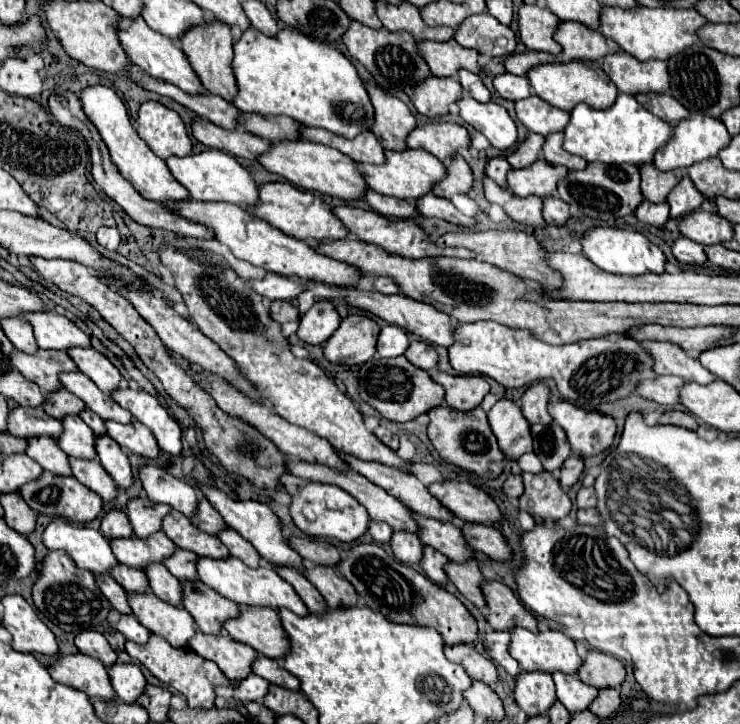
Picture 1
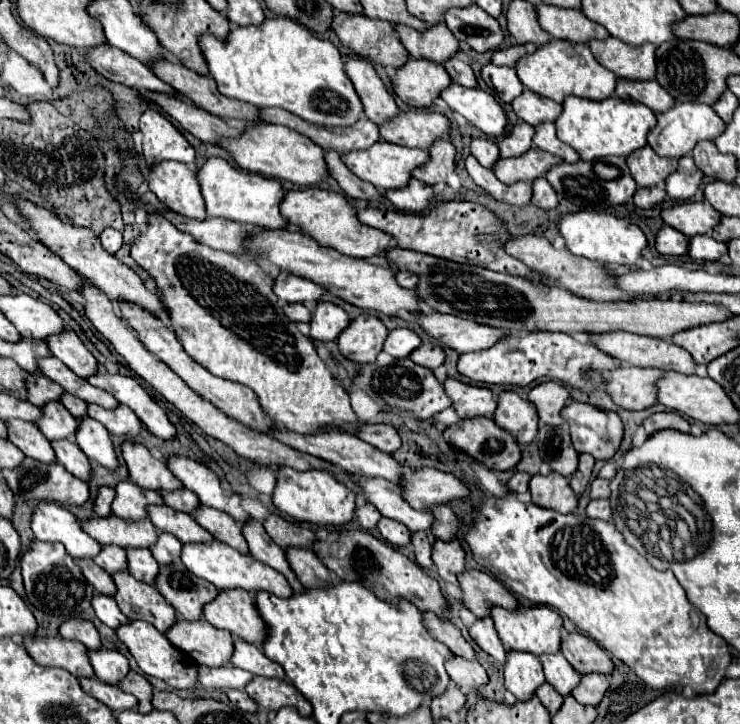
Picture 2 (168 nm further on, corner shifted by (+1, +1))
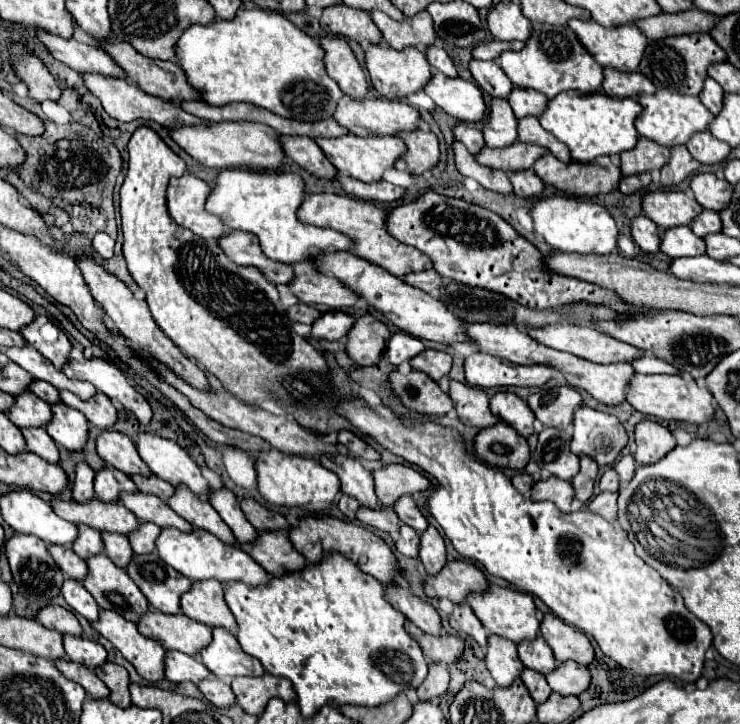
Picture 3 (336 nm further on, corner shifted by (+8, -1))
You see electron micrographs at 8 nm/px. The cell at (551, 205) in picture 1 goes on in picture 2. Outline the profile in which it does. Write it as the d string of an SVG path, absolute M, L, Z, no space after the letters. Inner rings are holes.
M539 177L533 181L533 205L541 207L541 209L553 209L557 207L557 193L555 189L549 185L549 181L545 177Z

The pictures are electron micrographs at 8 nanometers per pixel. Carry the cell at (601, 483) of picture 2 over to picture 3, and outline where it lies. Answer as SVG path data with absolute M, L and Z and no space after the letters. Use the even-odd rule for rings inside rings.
M614 469L604 471L604 475L598 481L598 487L600 487L600 491L618 491L620 489L620 481L618 481L616 471Z

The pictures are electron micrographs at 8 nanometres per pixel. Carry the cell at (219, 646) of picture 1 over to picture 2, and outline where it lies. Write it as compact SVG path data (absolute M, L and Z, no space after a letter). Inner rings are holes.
M177 619L177 623L169 631L165 631L165 637L173 647L181 649L197 663L203 663L207 667L229 665L233 647L231 635L223 629L213 627L205 619Z

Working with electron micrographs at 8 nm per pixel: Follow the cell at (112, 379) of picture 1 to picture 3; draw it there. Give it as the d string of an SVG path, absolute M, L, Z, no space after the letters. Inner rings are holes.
M36 315L34 323L20 329L20 333L34 349L38 349L52 365L56 365L56 369L62 369L68 363L72 345L64 331L60 331L46 315Z

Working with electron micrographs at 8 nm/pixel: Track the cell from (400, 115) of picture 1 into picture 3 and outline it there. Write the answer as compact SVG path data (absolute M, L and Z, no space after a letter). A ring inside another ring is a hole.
M324 37L322 39L322 47L326 51L324 57L324 65L328 75L340 85L340 89L352 97L352 99L366 99L370 87L366 81L366 75L356 59L356 55L352 53L352 49L348 47L348 43L340 37Z

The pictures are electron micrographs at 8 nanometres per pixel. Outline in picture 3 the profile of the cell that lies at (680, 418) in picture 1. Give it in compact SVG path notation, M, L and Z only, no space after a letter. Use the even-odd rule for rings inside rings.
M640 421L634 429L636 453L634 459L642 465L662 459L670 449L676 447L676 437L660 423Z

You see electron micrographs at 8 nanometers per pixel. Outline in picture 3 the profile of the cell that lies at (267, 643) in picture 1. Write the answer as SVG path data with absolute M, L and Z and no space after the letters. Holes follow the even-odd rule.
M196 581L180 599L182 613L208 627L222 627L236 633L236 621L224 601L224 585L220 581Z

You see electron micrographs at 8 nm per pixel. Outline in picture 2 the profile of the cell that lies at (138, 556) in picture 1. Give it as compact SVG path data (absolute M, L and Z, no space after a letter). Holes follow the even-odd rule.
M117 515L109 517L89 517L81 521L81 529L89 533L101 545L119 547L149 547L157 539L157 529L149 519L127 521Z

